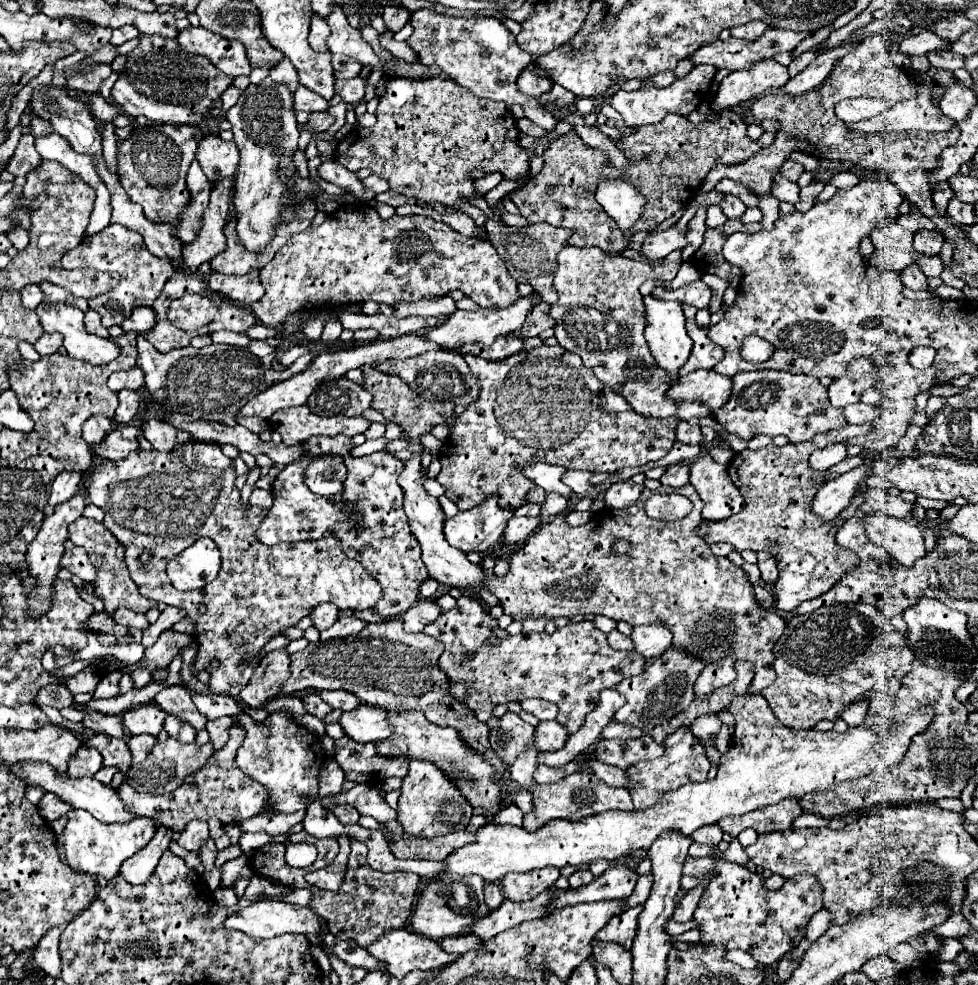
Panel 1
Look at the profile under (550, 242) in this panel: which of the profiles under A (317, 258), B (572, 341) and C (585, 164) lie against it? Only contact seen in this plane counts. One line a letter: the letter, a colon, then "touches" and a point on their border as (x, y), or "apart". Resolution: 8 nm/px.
A: touches (502, 260)
B: touches (553, 276)
C: touches (555, 226)

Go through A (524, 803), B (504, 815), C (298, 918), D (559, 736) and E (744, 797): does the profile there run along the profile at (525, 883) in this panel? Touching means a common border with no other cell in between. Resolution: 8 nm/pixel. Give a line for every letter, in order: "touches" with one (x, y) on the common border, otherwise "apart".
A: apart
B: apart
C: apart
D: apart
E: touches (528, 871)

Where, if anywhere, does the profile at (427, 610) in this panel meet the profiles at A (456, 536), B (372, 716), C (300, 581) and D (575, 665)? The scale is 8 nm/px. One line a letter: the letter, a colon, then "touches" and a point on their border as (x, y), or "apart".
A: apart
B: apart
C: apart
D: touches (431, 622)

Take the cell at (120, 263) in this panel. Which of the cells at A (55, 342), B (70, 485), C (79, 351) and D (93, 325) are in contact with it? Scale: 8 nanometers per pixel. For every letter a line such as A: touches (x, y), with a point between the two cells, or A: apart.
A: apart
B: apart
C: touches (66, 302)
D: touches (99, 317)

